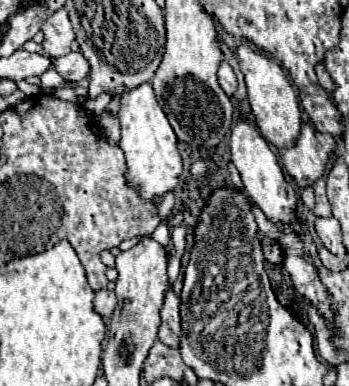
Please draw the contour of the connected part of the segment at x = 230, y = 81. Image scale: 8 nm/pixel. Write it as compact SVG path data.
M222 61L220 63L220 69L218 69L218 83L220 83L220 87L224 89L224 93L228 95L228 97L232 97L232 93L236 91L236 75L234 75L234 71L232 71L232 67L226 63L226 61Z

